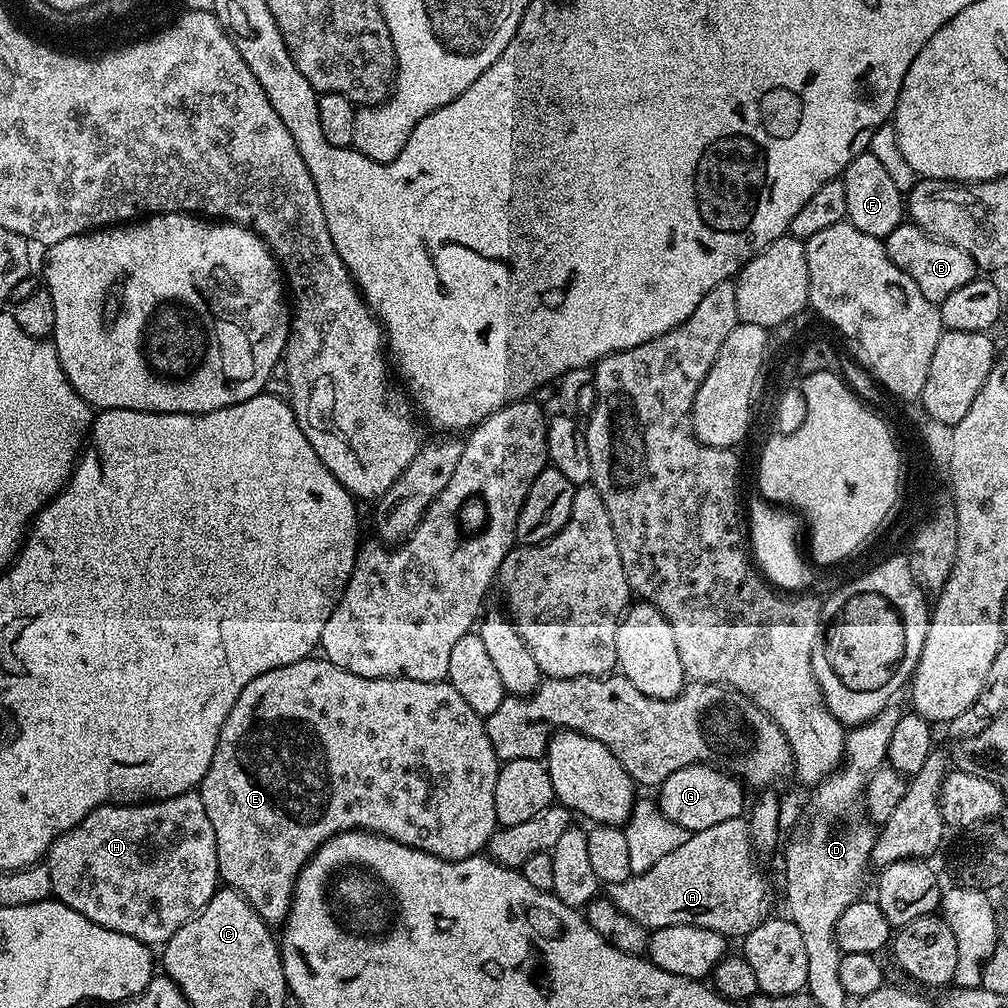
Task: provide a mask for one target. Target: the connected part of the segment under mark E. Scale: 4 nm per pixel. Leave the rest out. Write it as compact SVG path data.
M309 658L294 662L290 666L275 668L254 678L254 682L250 682L246 690L238 694L238 702L234 702L230 714L226 714L226 722L220 728L218 746L214 750L210 770L206 770L204 779L198 785L198 791L202 806L206 806L206 818L210 818L210 826L214 826L221 881L242 894L242 898L250 902L252 909L268 925L276 926L288 919L296 879L308 864L308 859L327 840L343 832L375 832L377 836L384 836L387 840L411 848L421 848L431 856L443 860L465 860L481 855L498 827L494 810L494 786L498 782L500 765L501 761L497 760L494 746L490 744L490 738L484 729L484 720L477 712L470 710L470 705L464 701L462 694L458 694L458 690L454 690L452 684L444 680L418 682L399 678L362 678L350 670L342 670L342 666L334 666L329 660Z

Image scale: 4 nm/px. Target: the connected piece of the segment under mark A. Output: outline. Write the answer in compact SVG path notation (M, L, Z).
M730 818L730 822L718 822L718 826L710 826L710 830L702 830L701 832L693 832L682 846L674 850L673 853L663 855L654 866L651 866L645 873L631 875L627 880L611 885L607 889L607 899L612 901L614 906L618 906L618 910L622 910L622 914L626 914L630 918L634 918L634 922L638 922L642 927L655 930L657 928L665 928L666 926L702 926L714 930L718 934L722 934L726 938L743 938L747 936L750 930L754 930L754 926L761 924L763 920L769 919L772 908L772 888L768 885L768 880L764 877L762 869L756 865L757 857L754 855L752 847L752 839L748 833L748 822L744 818Z

